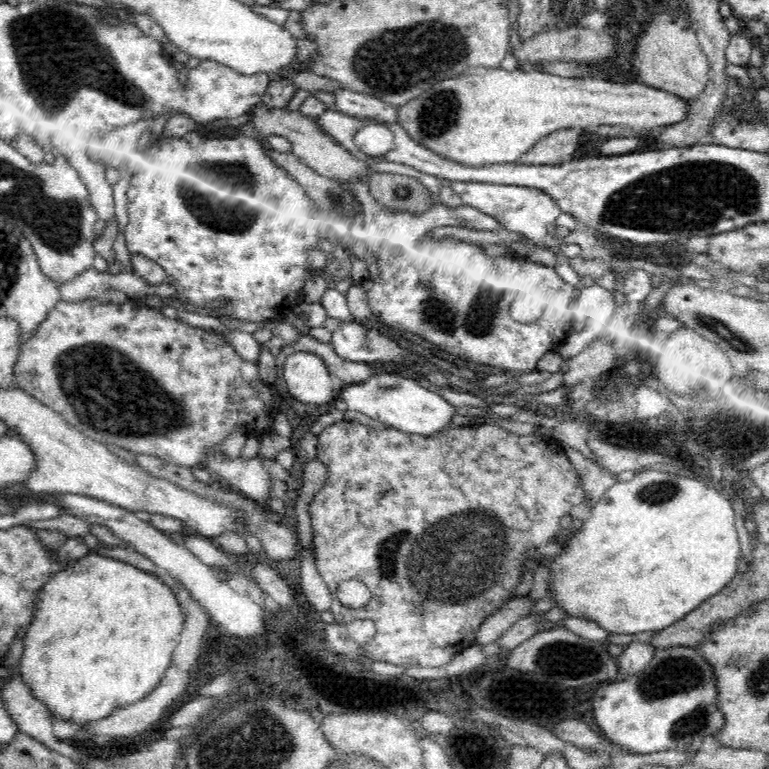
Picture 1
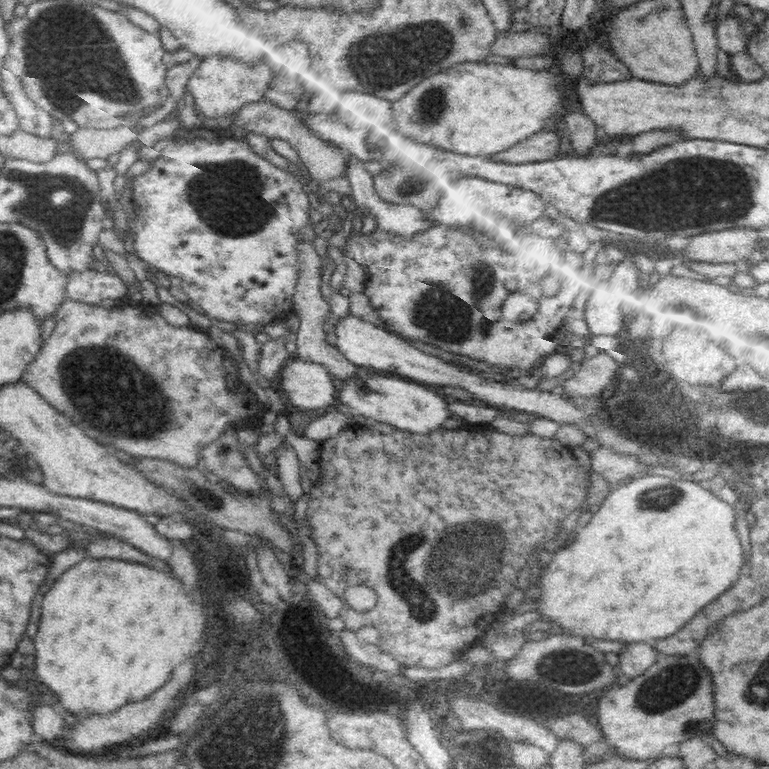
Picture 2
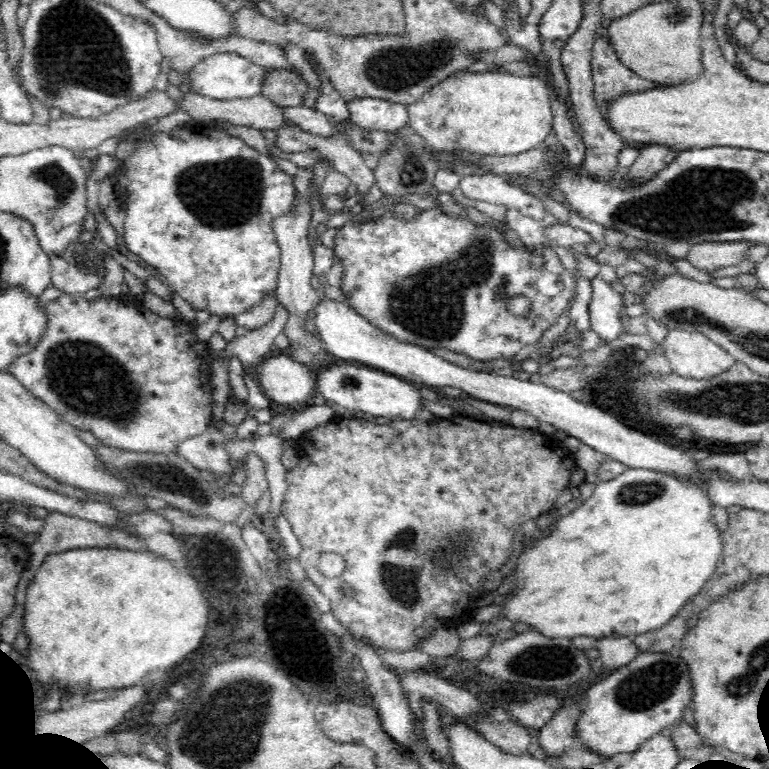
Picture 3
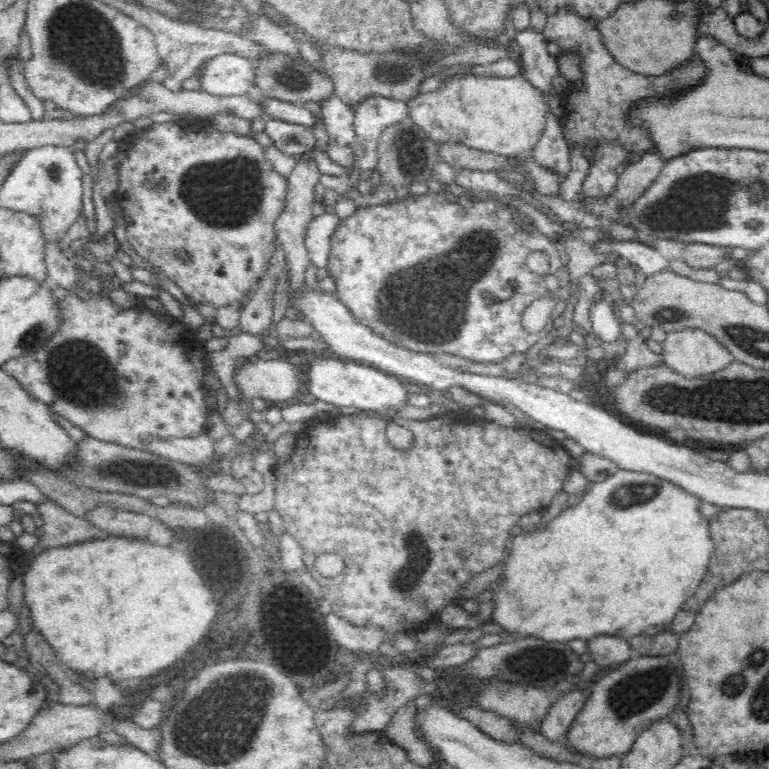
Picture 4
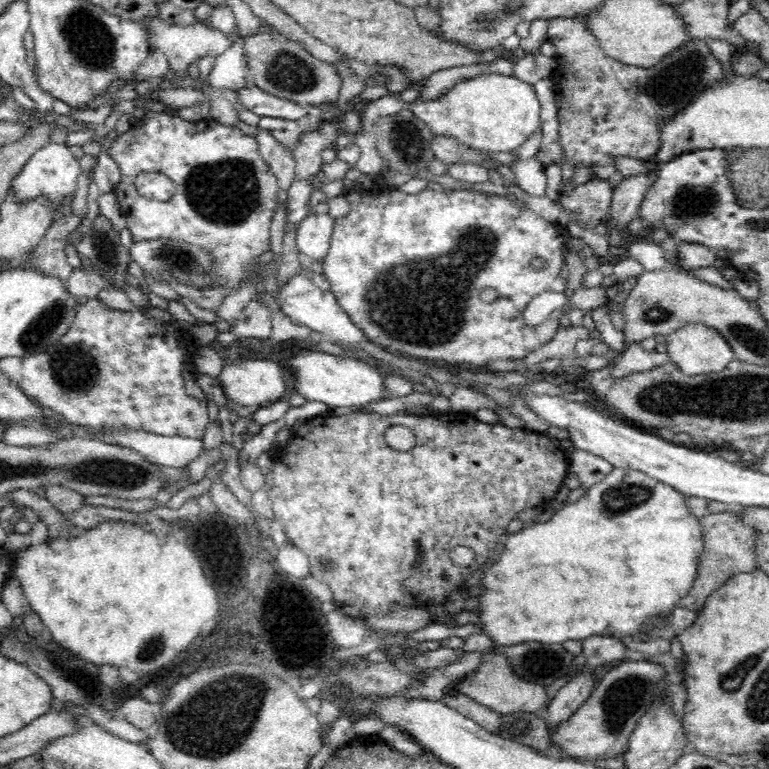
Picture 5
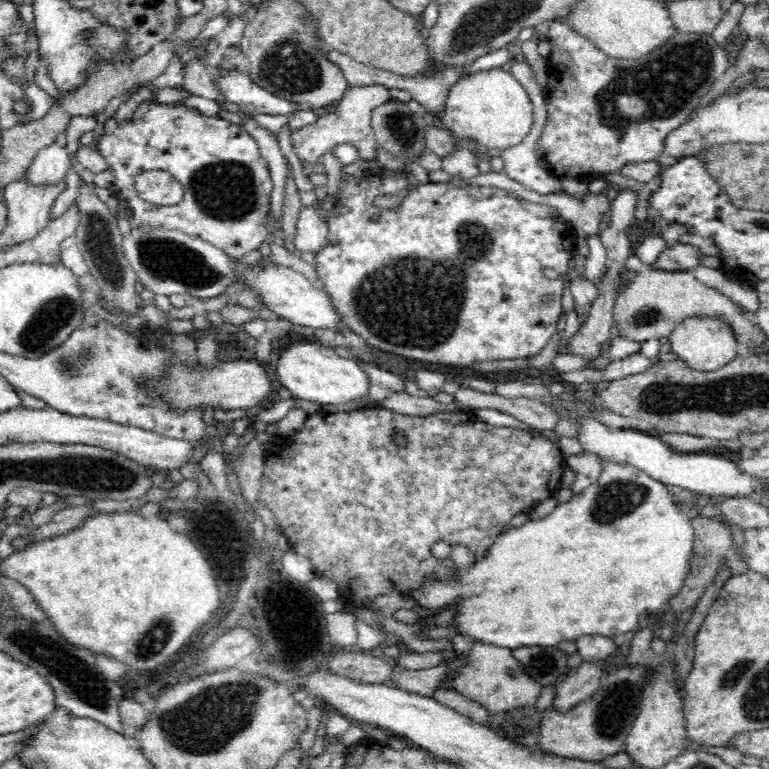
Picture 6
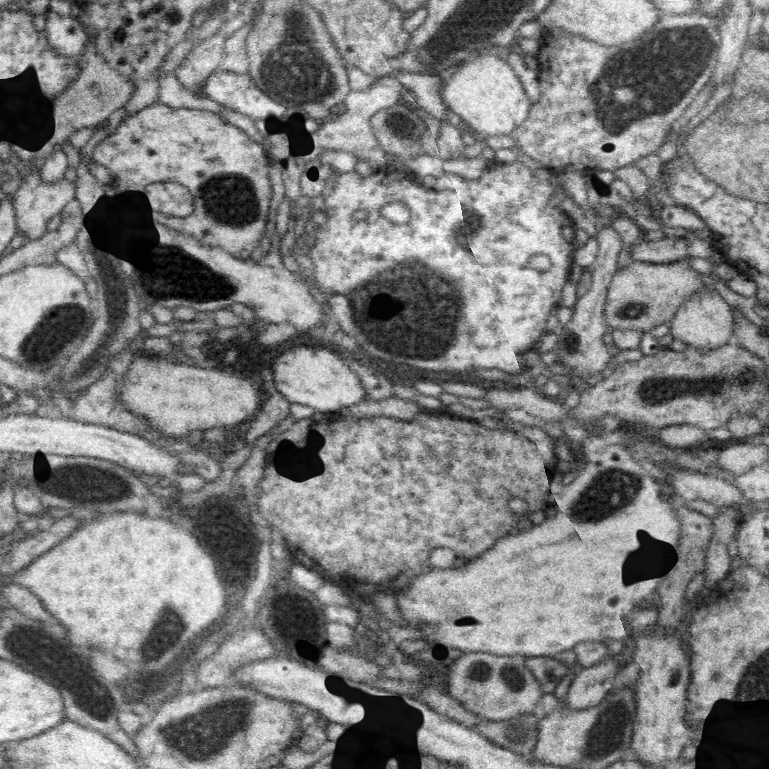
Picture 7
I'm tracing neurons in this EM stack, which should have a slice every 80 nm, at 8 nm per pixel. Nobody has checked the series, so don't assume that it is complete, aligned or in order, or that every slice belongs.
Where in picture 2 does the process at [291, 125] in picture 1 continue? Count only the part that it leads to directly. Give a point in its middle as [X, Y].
[324, 161]

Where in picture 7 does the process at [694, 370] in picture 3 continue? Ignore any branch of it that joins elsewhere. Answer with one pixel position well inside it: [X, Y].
[706, 323]

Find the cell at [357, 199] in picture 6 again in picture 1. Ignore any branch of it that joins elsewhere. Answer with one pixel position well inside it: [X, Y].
[468, 312]

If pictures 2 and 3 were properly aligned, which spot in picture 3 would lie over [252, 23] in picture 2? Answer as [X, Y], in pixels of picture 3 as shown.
[266, 28]

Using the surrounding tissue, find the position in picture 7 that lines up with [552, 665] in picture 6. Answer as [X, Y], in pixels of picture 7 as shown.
[556, 674]

